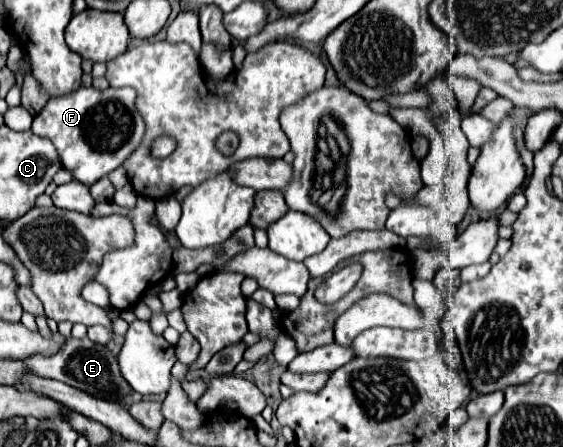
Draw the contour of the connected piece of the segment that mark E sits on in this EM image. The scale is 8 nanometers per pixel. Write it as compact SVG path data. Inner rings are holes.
M67 338L61 344L61 350L57 350L57 354L49 354L49 356L39 354L37 358L29 358L29 362L25 362L25 366L31 374L37 374L41 378L55 378L55 380L65 382L73 388L79 388L91 396L107 398L113 402L121 402L131 392L131 386L121 376L117 358L105 346L97 346L89 338Z

